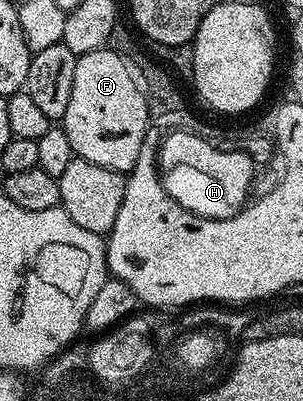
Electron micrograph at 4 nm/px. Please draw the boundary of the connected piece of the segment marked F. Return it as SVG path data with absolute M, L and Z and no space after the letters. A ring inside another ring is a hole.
M106 48L77 56L75 80L71 83L71 101L67 104L63 129L67 132L67 140L71 140L71 148L76 157L128 175L133 169L135 160L139 160L139 148L143 148L143 136L151 129L151 115L146 95L130 63L128 66L113 50L116 49Z

